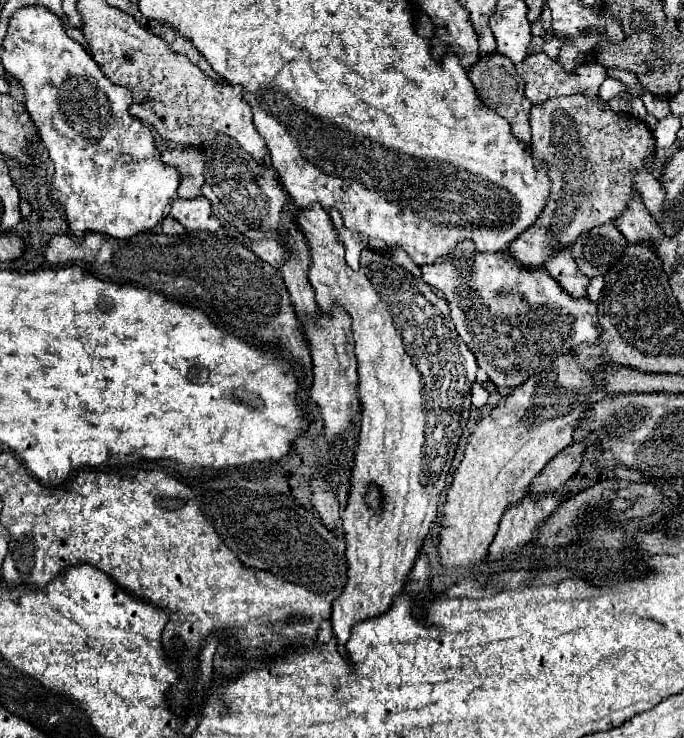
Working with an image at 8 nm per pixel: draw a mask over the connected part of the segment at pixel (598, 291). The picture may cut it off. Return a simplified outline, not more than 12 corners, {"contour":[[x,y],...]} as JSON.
{"contour":[[591,278],[589,298],[597,304],[603,294],[603,278]]}

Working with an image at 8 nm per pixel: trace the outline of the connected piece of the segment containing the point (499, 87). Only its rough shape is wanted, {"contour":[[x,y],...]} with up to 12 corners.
{"contour":[[479,56],[469,68],[481,102],[531,142],[531,102],[507,56]]}

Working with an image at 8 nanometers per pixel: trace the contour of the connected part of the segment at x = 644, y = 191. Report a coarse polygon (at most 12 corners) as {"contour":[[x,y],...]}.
{"contour":[[647,172],[633,177],[648,213],[663,218],[665,191]]}

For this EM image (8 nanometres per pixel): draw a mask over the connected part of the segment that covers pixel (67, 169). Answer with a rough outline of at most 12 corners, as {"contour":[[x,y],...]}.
{"contour":[[41,6],[1,64],[73,234],[157,226],[181,174]]}

